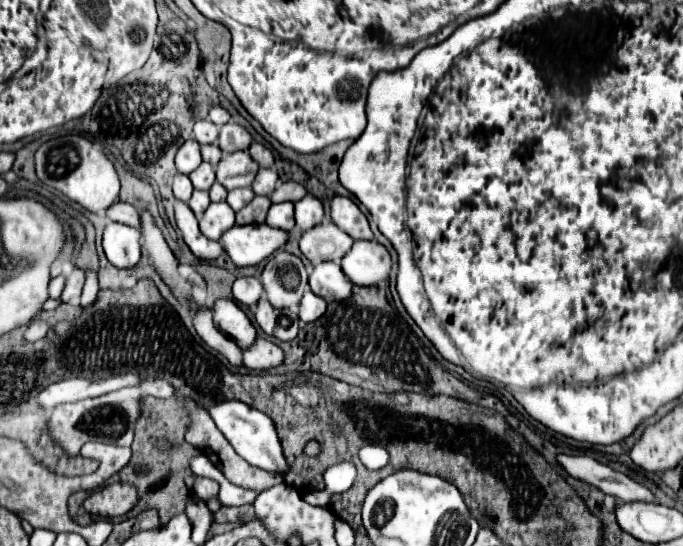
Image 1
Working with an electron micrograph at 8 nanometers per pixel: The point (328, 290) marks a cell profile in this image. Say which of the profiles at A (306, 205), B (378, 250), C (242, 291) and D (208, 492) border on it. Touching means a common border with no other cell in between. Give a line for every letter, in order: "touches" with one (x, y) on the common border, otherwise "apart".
A: apart
B: touches (342, 269)
C: apart
D: apart

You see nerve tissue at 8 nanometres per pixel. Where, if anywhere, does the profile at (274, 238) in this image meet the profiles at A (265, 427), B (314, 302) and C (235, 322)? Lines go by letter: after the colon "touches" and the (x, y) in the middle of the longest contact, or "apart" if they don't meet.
A: apart
B: apart
C: apart

